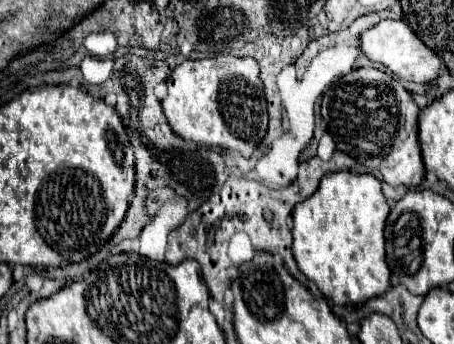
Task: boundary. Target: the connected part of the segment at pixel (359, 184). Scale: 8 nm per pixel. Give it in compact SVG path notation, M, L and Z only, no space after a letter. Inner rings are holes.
M336 171L322 177L318 191L298 203L294 219L294 259L300 271L336 305L364 303L390 289L390 269L384 255L384 221L390 205L374 175Z

